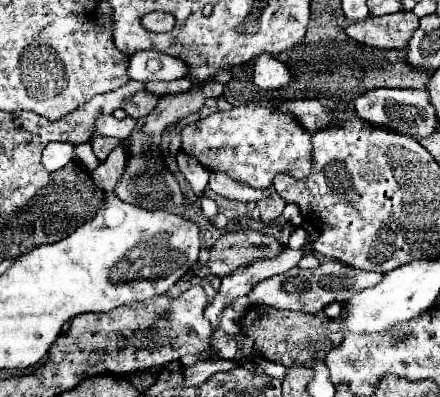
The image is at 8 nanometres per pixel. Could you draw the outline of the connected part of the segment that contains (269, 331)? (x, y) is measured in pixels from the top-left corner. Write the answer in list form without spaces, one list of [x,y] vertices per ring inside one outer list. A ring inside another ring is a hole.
[[[251,304],[241,318],[241,332],[255,336],[255,348],[259,354],[271,362],[291,366],[311,366],[311,342],[323,334],[323,322],[327,322],[325,312],[303,314],[291,310],[275,310],[271,306]]]

